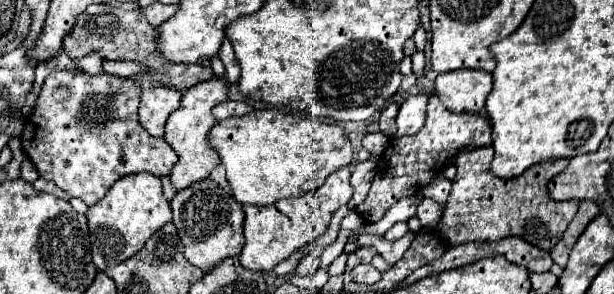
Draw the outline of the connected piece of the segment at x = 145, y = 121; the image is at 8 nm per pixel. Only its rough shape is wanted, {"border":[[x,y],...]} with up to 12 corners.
{"border":[[165,86],[141,92],[139,124],[155,138],[179,108],[181,92]]}

